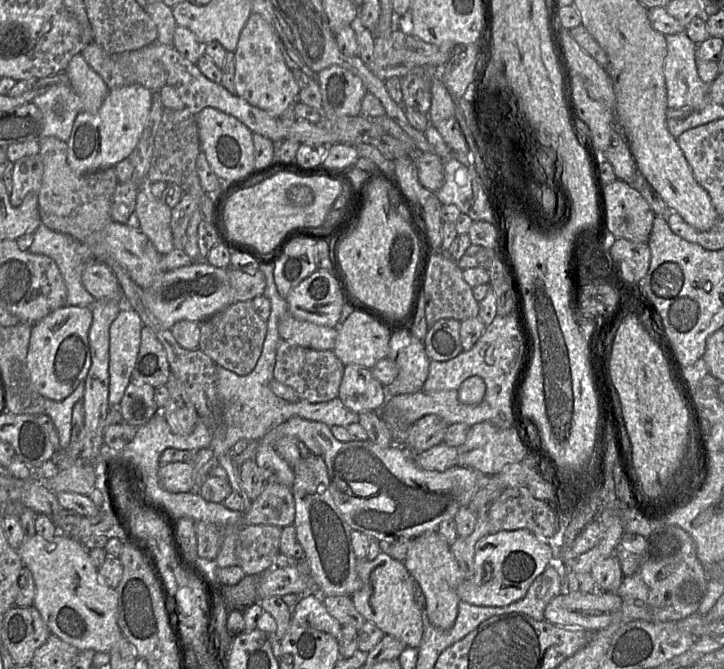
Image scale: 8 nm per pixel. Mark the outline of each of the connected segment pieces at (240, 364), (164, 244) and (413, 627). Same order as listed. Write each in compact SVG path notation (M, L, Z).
M251 300L235 302L200 324L198 349L217 365L235 374L248 375L255 368L267 333L267 322L254 310Z
M149 188L138 190L134 213L140 223L140 231L154 244L160 254L175 249L171 231L171 209L166 203L153 196Z
M382 551L373 560L357 559L356 571L362 582L360 589L350 597L356 610L365 621L375 624L384 634L418 649L423 635L421 609L415 599L415 579L403 563Z

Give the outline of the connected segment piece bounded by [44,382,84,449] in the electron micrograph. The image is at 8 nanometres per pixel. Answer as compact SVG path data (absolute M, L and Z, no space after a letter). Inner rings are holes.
M82 382L71 395L62 401L52 401L45 398L45 414L51 418L58 431L61 449L67 448L70 443L72 409L76 402L83 399L83 395L84 382Z

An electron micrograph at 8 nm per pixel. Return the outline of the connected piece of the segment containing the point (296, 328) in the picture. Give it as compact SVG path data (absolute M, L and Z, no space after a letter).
M287 310L279 322L281 340L314 350L333 350L338 328L325 327L312 322L298 320Z

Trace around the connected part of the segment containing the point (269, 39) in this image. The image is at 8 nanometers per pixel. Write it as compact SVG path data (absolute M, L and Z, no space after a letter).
M251 13L242 28L234 58L236 95L271 116L279 117L298 95L299 86L285 62L274 28L259 14Z

